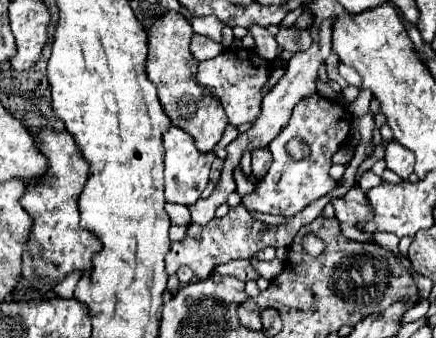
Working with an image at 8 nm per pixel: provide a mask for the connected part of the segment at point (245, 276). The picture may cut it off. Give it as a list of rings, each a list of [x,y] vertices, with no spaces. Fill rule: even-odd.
[[[235,260],[235,262],[227,262],[227,264],[221,264],[215,268],[217,274],[223,274],[223,276],[235,276],[235,278],[241,278],[243,282],[249,282],[249,280],[257,280],[257,272],[251,268],[249,260]]]

